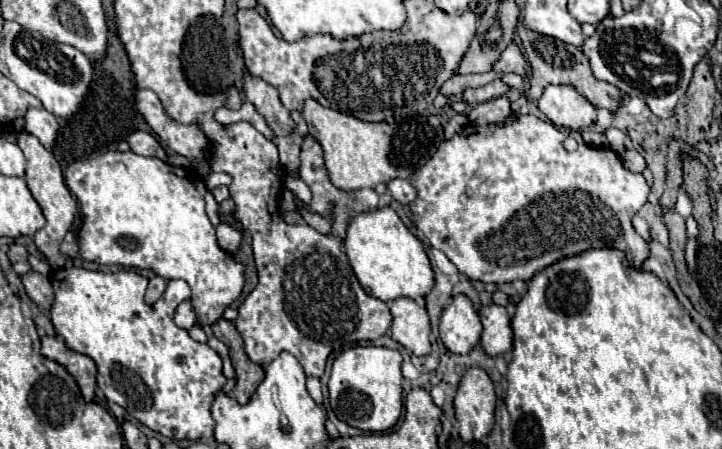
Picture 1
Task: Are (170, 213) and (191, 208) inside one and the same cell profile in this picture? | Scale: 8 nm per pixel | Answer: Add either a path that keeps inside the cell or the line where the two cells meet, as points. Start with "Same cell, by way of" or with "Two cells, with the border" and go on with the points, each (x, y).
Same cell, by way of (181, 212)

